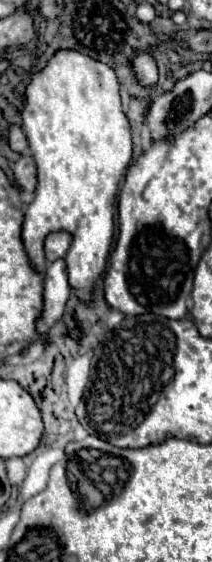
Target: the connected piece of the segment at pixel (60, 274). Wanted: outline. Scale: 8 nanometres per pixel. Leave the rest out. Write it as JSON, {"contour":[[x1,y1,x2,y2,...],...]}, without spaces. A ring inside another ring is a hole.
{"contour":[[59,258,49,264,45,270,45,290,43,290,43,316,37,320,39,334,47,334,51,326,63,316,65,304,71,296,73,288,67,280,65,260]]}

